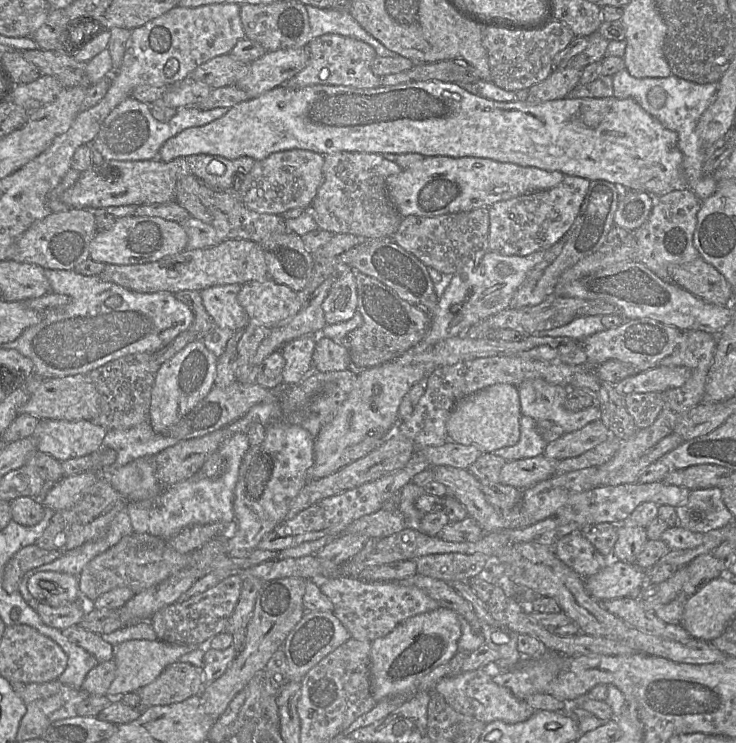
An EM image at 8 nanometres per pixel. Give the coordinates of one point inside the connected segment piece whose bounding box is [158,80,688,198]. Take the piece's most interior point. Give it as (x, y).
(614, 139)

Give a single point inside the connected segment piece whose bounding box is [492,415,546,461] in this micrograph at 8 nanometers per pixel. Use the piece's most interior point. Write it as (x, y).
(531, 444)

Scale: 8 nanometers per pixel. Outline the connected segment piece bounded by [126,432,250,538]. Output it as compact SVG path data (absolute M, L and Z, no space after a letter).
M238 432L229 436L219 451L226 460L225 471L217 478L193 476L171 487L163 487L154 499L128 502L126 509L129 514L134 533L148 533L163 538L172 538L184 529L194 525L222 524L226 536L232 538L236 525L233 499L244 455L250 448L246 433Z

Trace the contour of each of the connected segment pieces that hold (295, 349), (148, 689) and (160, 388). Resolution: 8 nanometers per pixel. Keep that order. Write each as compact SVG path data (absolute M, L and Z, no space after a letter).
M305 336L285 344L280 353L285 360L282 385L299 383L312 371L312 356L317 336Z
M177 661L136 693L148 706L163 706L183 702L195 695L201 696L204 688L203 669Z
M196 340L160 365L150 403L150 424L156 434L162 434L210 393L215 386L217 360L201 340Z

